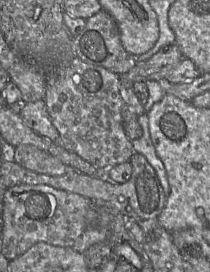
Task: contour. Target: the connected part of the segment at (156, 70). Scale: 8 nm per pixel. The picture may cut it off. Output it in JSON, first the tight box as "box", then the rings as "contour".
{"box":[122,44,184,82],"contour":[[[172,44],[162,48],[158,53],[145,61],[140,61],[124,75],[122,80],[136,82],[166,80],[166,77],[184,58],[178,45]]]}

